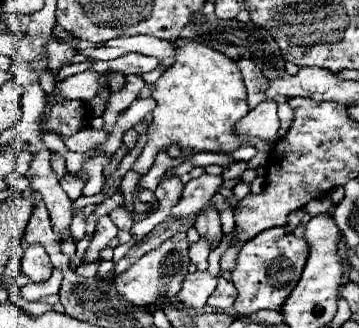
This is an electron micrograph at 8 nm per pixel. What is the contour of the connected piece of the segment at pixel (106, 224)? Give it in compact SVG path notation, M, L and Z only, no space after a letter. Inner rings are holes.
M100 216L98 224L96 224L96 234L94 234L92 244L90 244L88 252L86 252L86 260L88 262L98 260L100 258L100 250L110 244L110 240L116 236L116 232L118 232L116 224L108 216Z

